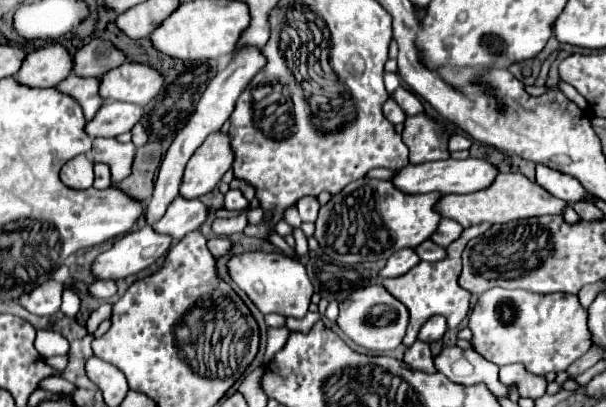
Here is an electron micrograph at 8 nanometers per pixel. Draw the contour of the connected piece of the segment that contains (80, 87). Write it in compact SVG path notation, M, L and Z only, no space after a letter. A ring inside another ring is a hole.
M69 75L55 89L59 89L61 93L67 93L69 97L75 97L75 101L79 101L79 105L81 105L87 119L93 119L97 109L105 103L97 93L99 79L93 79L93 77L85 79L85 77Z

